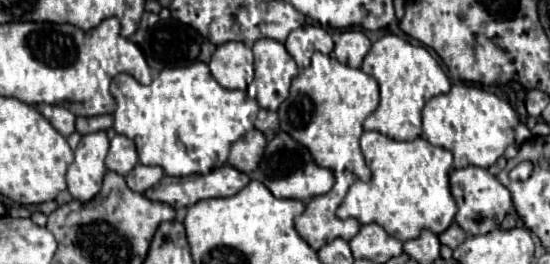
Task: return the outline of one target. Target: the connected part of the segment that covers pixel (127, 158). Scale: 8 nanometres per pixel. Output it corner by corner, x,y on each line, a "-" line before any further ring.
115,134
111,138
111,148
109,148
109,154
105,158
105,166
109,170
125,176
135,168
137,162
139,162
139,158
137,158
135,142
131,142
129,138
125,138
121,134

